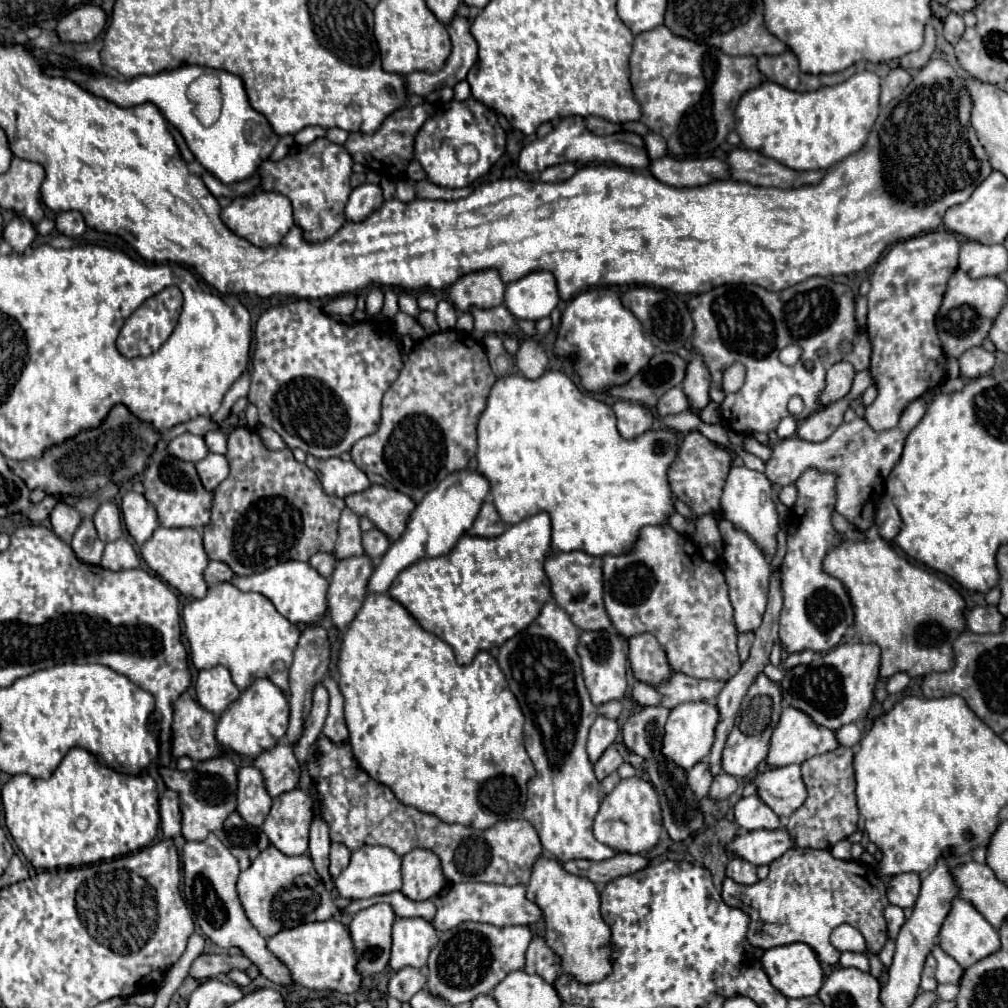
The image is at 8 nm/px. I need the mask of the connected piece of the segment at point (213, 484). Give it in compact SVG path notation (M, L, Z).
M208 453L206 459L196 463L196 471L206 491L214 491L228 477L228 461L224 455Z

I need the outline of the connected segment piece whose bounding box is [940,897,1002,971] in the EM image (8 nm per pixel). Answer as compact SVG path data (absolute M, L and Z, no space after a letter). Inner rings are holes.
M956 897L952 903L952 909L940 929L940 947L950 957L954 957L958 961L958 965L966 971L966 967L972 967L974 963L978 963L978 959L984 959L986 955L992 955L994 951L998 951L998 947L1002 947L1002 943L998 939L998 931L984 919L984 915L970 901Z

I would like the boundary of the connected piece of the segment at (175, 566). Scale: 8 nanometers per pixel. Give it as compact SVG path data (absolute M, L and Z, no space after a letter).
M158 527L152 535L152 539L148 539L142 547L142 557L146 561L146 565L158 573L168 585L176 587L182 595L192 595L196 599L206 597L208 591L208 583L204 581L204 569L208 567L208 555L204 551L204 543L202 543L202 535L198 533L198 529L192 527L182 527L182 529L168 529L168 527Z

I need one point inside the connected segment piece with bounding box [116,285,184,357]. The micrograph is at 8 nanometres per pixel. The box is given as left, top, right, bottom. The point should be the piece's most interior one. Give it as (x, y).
(146, 330)

